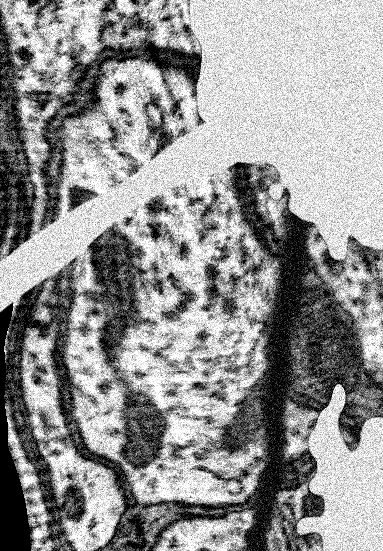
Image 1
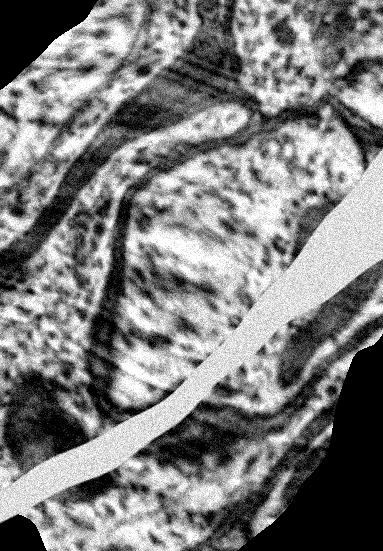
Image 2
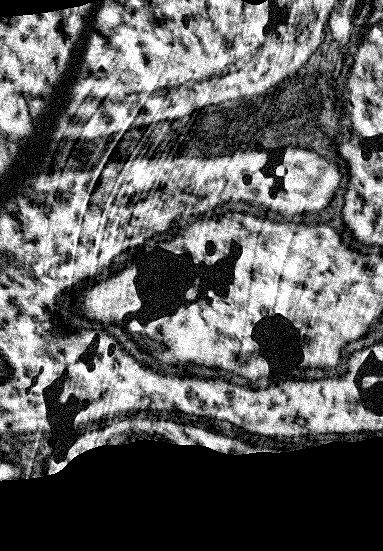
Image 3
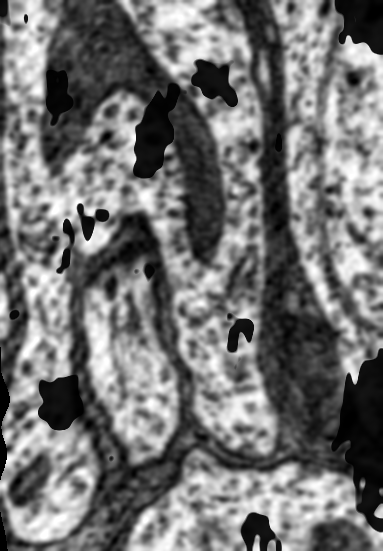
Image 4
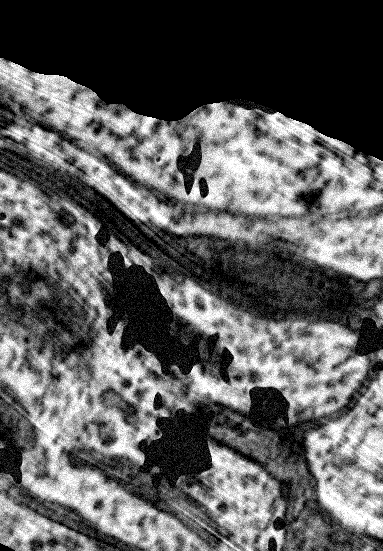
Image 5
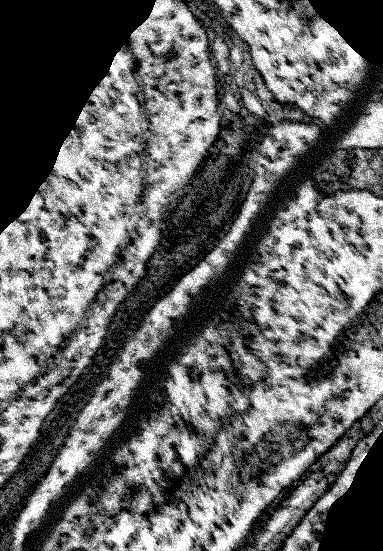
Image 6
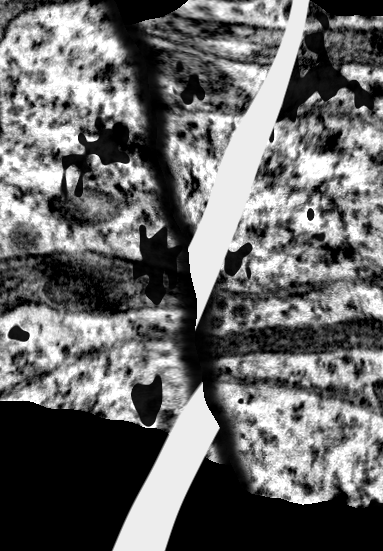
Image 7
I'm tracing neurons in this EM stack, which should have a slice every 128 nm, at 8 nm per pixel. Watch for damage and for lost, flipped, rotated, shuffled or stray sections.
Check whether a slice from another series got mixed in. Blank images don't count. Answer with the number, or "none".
none

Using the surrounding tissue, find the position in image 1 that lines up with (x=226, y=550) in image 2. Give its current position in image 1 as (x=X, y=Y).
(x=0, y=100)

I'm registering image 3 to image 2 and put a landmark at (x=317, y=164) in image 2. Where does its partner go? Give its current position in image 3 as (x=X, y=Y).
(x=358, y=286)

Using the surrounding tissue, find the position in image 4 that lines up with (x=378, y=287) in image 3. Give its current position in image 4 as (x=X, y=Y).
(x=148, y=473)

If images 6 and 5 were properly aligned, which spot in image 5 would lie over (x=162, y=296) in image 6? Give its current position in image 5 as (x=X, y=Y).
(x=165, y=262)

